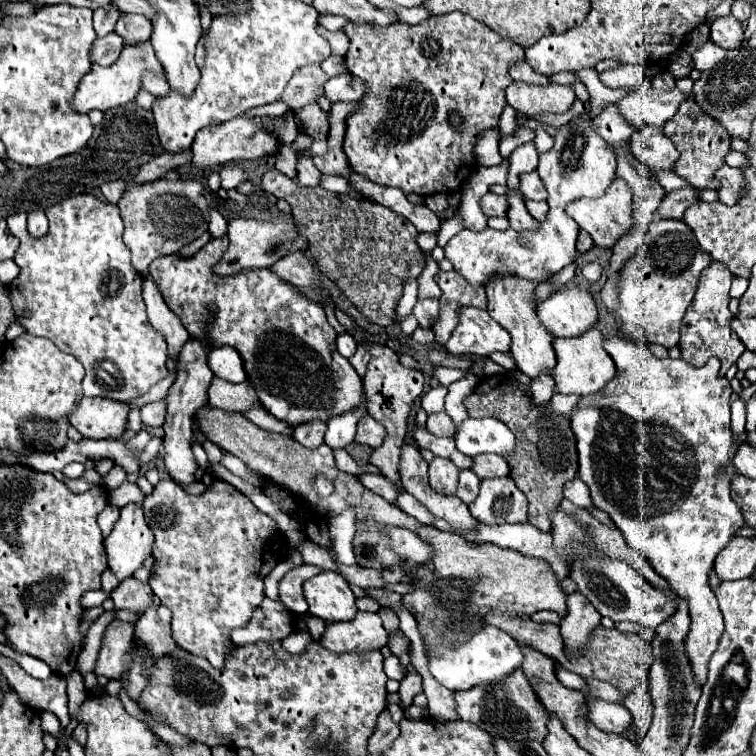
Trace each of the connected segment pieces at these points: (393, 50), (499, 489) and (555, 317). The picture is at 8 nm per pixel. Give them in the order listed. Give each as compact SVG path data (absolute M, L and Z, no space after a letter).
M455 11L455 13L447 13L447 15L439 15L439 17L429 17L425 21L421 21L419 25L407 25L407 23L391 23L391 25L373 25L373 23L347 23L343 27L343 31L347 33L347 37L351 39L351 47L345 55L345 63L351 75L359 77L365 83L367 93L363 95L363 99L357 103L357 109L347 117L347 133L345 133L345 155L353 167L355 173L365 175L367 179L381 183L381 185L389 185L389 187L399 187L405 193L417 193L417 195L433 195L433 193L451 193L457 191L461 187L461 183L467 179L467 169L471 173L471 169L475 169L473 165L473 147L479 139L479 135L489 129L495 127L499 123L501 111L505 107L505 89L507 83L511 83L511 77L507 73L507 67L515 61L515 59L523 59L523 49L513 43L511 39L503 39L499 33L491 31L485 23L473 19L469 13L463 11Z
M511 475L485 479L469 511L483 523L527 523L527 497Z
M565 285L537 305L537 317L551 335L577 337L583 333L583 327L593 327L597 323L597 307L593 295L587 289L581 289L579 285Z

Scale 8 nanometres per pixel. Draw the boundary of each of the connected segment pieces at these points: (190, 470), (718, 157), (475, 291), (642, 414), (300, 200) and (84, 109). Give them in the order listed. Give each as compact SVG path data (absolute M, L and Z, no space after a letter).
M189 339L181 353L179 353L179 365L177 365L177 377L175 383L169 389L167 395L167 419L165 419L165 437L163 437L163 447L165 447L165 467L169 475L183 487L195 483L195 473L197 473L197 461L191 451L191 425L193 425L193 415L195 411L207 403L207 387L213 379L211 369L207 367L207 351L211 347L199 339Z
M677 111L665 125L663 131L671 137L679 151L679 159L675 161L675 173L683 177L687 183L691 183L697 189L717 189L719 183L715 183L715 169L719 169L725 161L725 153L731 149L729 147L729 133L715 123L709 115L687 115L683 111Z
M439 271L435 275L443 295L443 315L439 315L439 327L433 327L435 331L435 341L439 345L445 345L445 341L451 337L451 331L457 325L457 309L459 307L487 307L487 295L485 291L479 291L479 287L471 287L465 283L463 277L459 277L459 273L449 271L443 273Z
M609 337L603 347L615 361L617 375L603 391L579 397L579 403L571 411L579 477L587 483L595 507L613 519L625 541L651 561L653 569L671 585L675 595L687 601L691 629L685 637L685 655L693 667L695 685L703 687L709 659L725 627L717 597L709 587L709 573L715 555L745 525L739 505L731 499L731 479L737 477L733 457L739 449L729 413L733 389L729 379L719 375L721 363L717 357L709 359L703 367L693 367L685 359L655 359L647 345L623 337Z
M277 169L263 175L261 187L271 195L289 201L321 273L339 285L343 295L369 323L381 327L391 325L397 301L403 295L405 279L419 277L425 269L425 253L417 245L419 231L415 225L381 203L373 203L371 199L355 201L349 195L331 193L319 185L305 187Z
M143 41L137 45L125 45L125 49L121 51L121 57L113 65L109 65L109 67L93 65L93 69L79 81L77 91L71 99L73 111L77 111L77 113L89 113L93 109L107 111L107 109L133 101L137 91L141 89L141 75L145 69L155 69L157 73L163 73L163 67L161 67L159 59L155 57L151 41Z

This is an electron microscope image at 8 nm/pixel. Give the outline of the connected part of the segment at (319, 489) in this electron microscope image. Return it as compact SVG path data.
M315 475L315 477L313 477L313 491L315 491L319 497L329 497L329 495L333 495L335 487L333 487L333 483L331 483L325 475Z

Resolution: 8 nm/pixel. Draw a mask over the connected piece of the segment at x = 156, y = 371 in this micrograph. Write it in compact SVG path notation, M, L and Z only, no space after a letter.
M73 195L63 203L45 209L49 219L49 233L45 237L31 237L26 229L24 212L7 217L7 227L21 239L13 257L21 273L9 283L11 301L15 303L17 321L23 323L27 333L51 339L61 351L77 357L85 367L83 395L109 397L121 403L149 391L151 385L167 377L167 341L147 319L145 303L141 297L143 277L131 265L131 251L123 243L123 221L119 207L99 201L93 195Z

